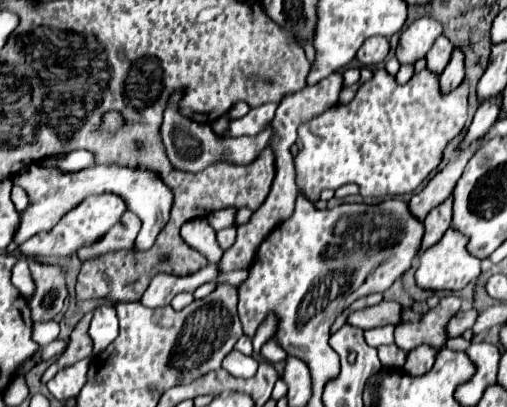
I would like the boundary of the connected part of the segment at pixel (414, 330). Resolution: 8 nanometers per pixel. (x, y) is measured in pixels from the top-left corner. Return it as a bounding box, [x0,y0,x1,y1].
[394,295,460,351]

